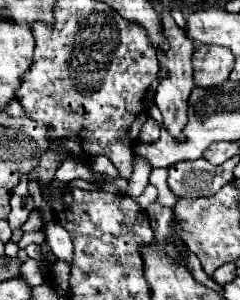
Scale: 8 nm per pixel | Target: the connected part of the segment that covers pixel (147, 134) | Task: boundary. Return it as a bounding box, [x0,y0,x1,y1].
[139,117,159,143]

